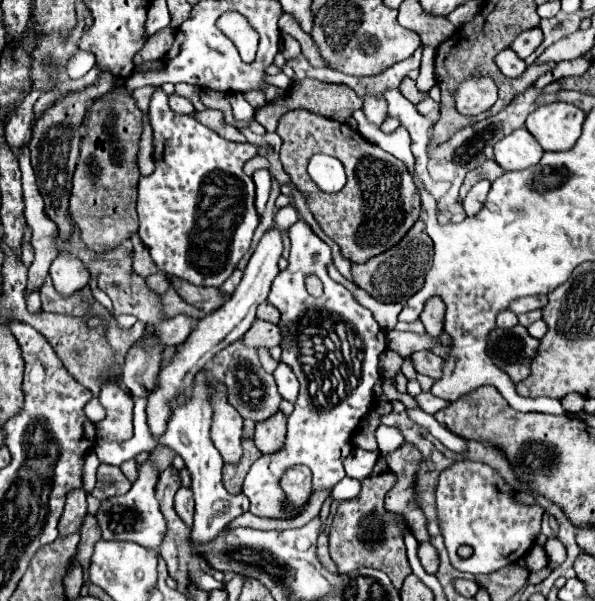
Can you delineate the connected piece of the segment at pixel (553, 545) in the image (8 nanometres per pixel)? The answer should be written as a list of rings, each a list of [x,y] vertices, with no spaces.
[[[550,536],[548,542],[544,544],[544,548],[546,548],[548,558],[550,558],[550,568],[558,568],[558,566],[560,566],[560,564],[558,564],[558,558],[566,558],[566,548],[564,548],[564,544],[562,544],[558,538]]]

